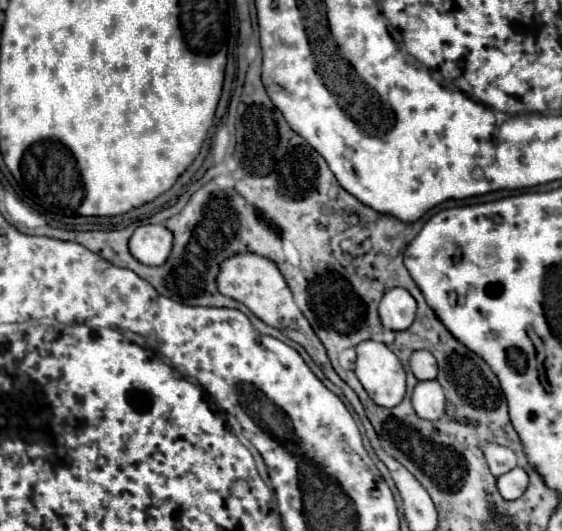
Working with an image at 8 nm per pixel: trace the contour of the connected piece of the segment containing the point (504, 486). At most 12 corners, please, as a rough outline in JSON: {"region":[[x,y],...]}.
{"region":[[510,470],[498,478],[506,500],[516,500],[528,486],[524,470]]}

